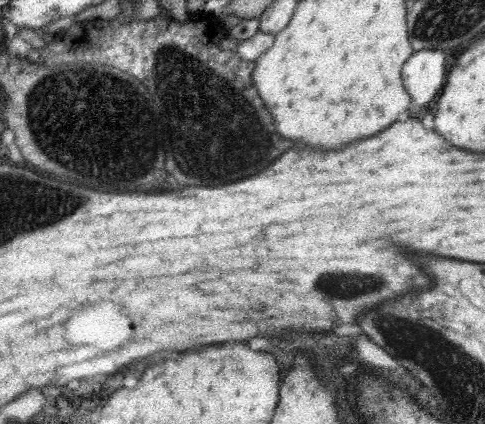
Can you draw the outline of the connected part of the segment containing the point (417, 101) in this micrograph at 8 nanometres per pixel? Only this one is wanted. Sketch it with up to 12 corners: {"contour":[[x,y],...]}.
{"contour":[[416,50],[401,67],[411,104],[423,106],[441,90],[441,50]]}

